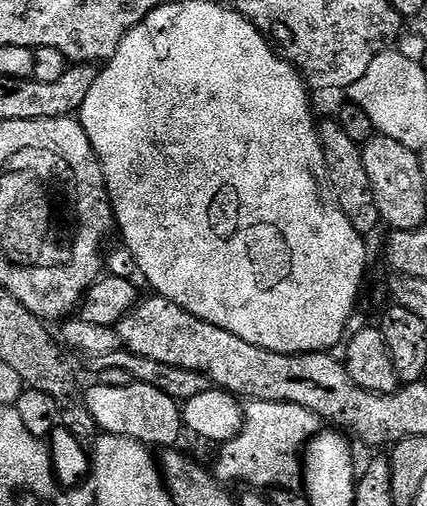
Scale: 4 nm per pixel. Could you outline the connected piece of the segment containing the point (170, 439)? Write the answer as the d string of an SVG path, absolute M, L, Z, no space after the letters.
M97 382L86 394L83 407L95 418L98 429L110 436L130 436L146 446L158 444L158 449L174 447L183 433L183 408L178 401L167 398L163 390L142 383L127 386L107 386Z

